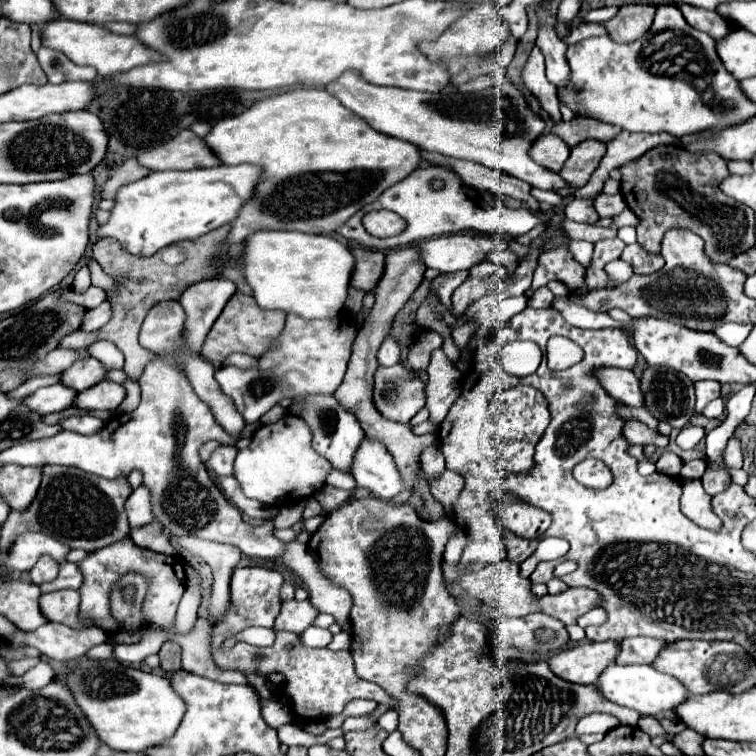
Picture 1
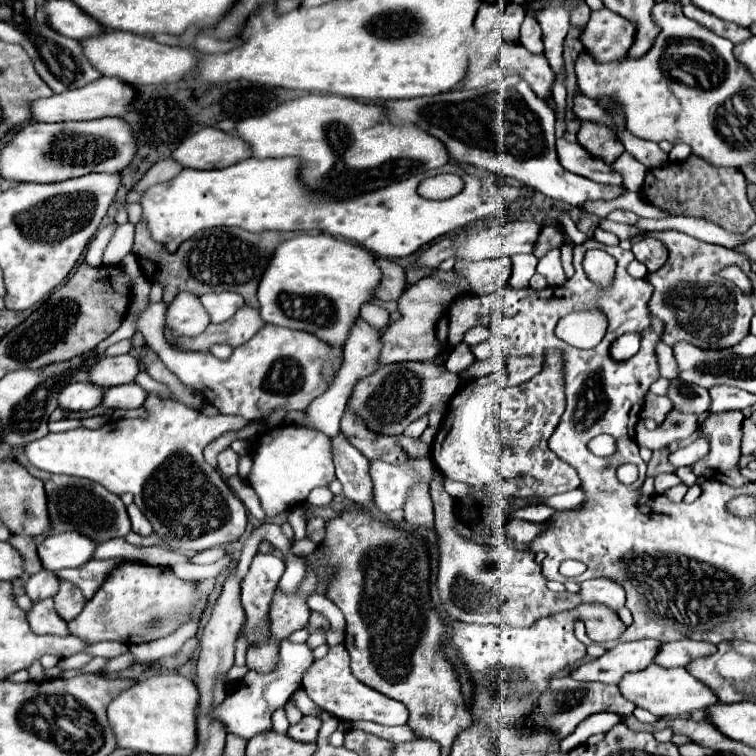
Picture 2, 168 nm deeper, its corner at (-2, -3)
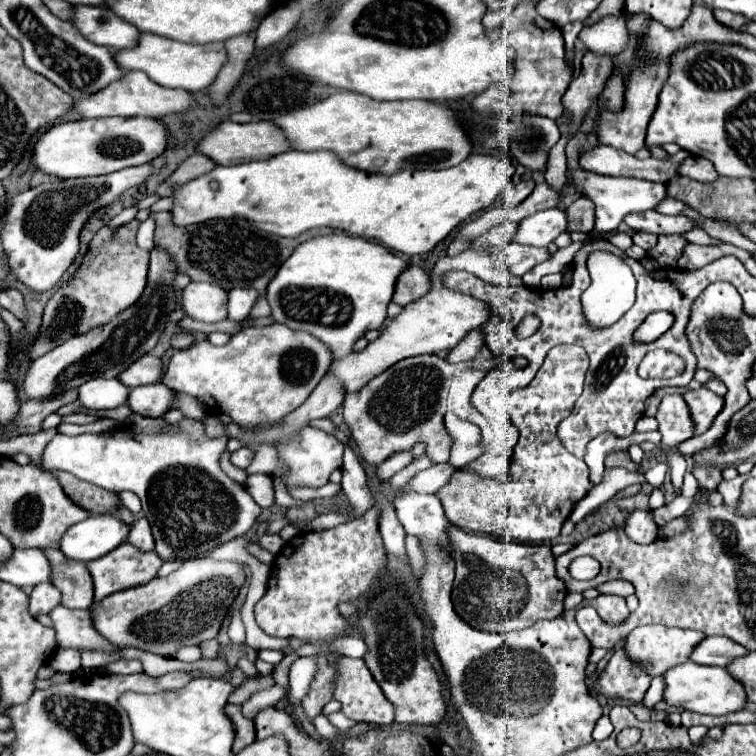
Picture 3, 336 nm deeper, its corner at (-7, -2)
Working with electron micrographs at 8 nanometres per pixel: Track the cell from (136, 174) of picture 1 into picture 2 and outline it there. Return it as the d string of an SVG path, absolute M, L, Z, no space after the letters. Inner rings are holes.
M167 158L167 160L159 160L155 166L151 166L151 170L139 180L139 184L127 194L127 202L139 202L143 192L155 184L161 184L161 182L169 182L173 180L179 172L183 170L183 166L173 160L173 158Z

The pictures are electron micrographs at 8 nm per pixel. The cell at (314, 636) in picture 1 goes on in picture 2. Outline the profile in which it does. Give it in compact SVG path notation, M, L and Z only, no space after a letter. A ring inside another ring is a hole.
M283 640L281 648L279 648L277 666L271 672L249 670L239 688L233 694L229 694L223 700L223 704L219 708L215 708L215 712L211 712L211 716L215 716L215 720L223 720L223 724L227 726L227 732L243 736L245 740L249 740L251 736L255 736L263 730L269 730L271 714L277 708L285 706L285 702L291 698L291 694L295 690L299 690L301 678L311 664L313 664L313 652L307 648L307 644L293 644L289 640Z

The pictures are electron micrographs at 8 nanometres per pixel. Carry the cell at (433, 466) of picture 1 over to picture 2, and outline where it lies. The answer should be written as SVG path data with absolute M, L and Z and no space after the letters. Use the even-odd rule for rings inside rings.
M435 472L429 494L435 508L435 530L439 534L439 576L437 590L443 602L443 610L463 622L471 624L495 624L495 626L531 626L535 620L575 608L581 602L601 602L615 610L625 606L625 590L611 578L585 580L581 594L565 591L555 594L547 588L547 578L541 572L541 564L535 562L535 554L529 548L513 548L509 542L491 546L463 538L455 532L455 508L453 498L443 490L441 474Z

